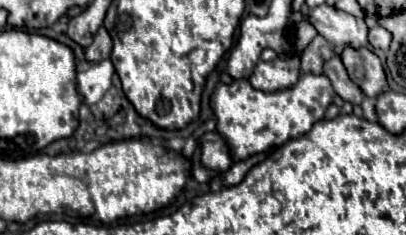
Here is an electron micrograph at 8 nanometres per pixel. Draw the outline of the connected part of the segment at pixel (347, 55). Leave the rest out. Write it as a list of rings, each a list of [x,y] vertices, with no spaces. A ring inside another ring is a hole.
[[[345,48],[341,54],[341,60],[349,72],[349,78],[365,92],[365,96],[377,98],[387,88],[383,64],[373,52],[369,56],[367,48],[361,48],[361,50]]]

